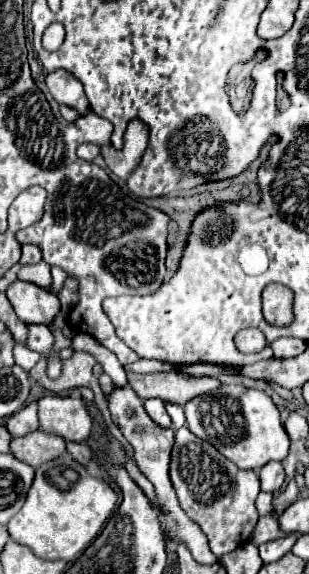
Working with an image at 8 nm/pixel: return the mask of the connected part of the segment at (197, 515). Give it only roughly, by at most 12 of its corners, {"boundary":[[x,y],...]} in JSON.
{"boundary":[[188,427],[170,479],[216,557],[250,539],[260,481]]}

